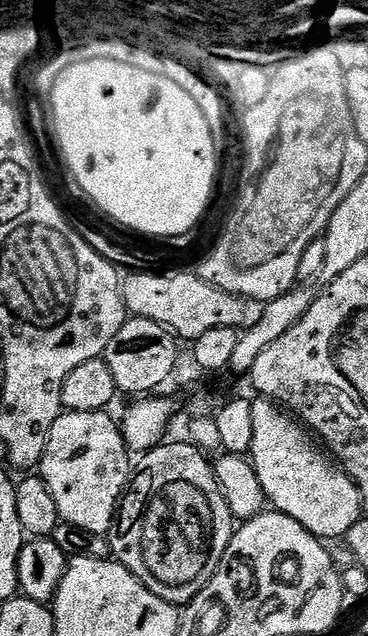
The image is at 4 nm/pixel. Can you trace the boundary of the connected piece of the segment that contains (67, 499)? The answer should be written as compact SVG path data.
M65 411L50 426L50 434L46 442L44 456L39 462L38 472L46 482L50 494L54 494L54 502L58 506L58 514L65 524L82 526L82 530L90 530L94 534L111 533L118 515L118 505L128 487L130 479L130 453L124 443L121 425L102 412L69 412Z

